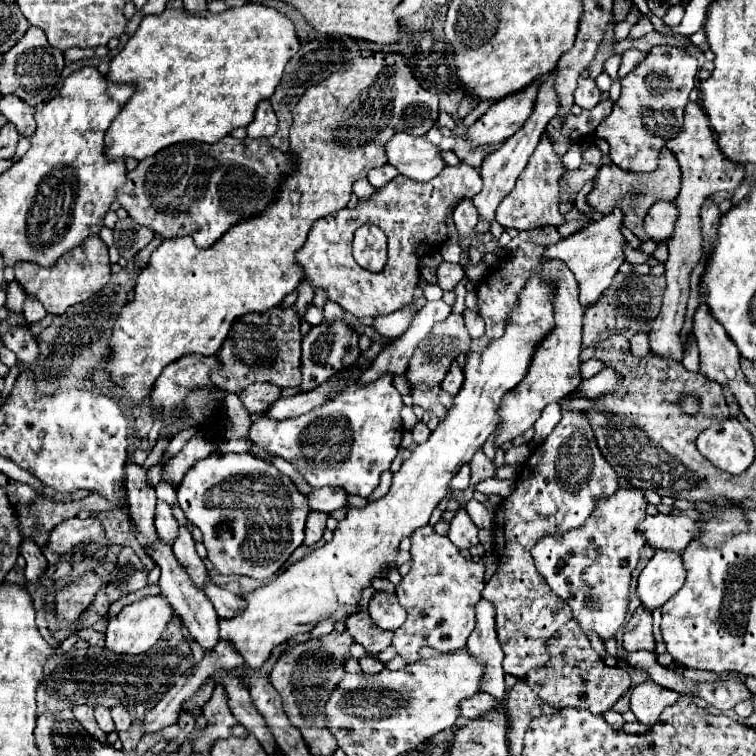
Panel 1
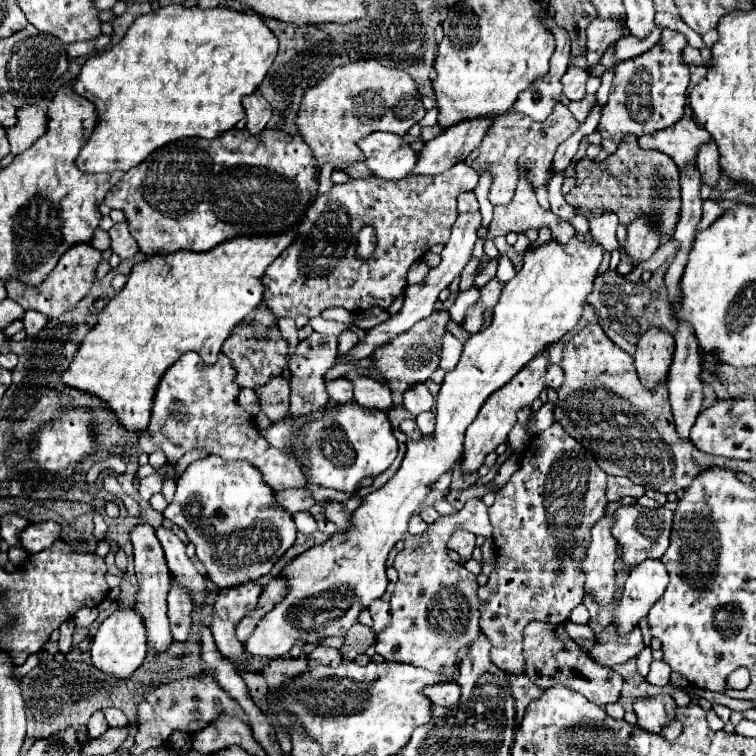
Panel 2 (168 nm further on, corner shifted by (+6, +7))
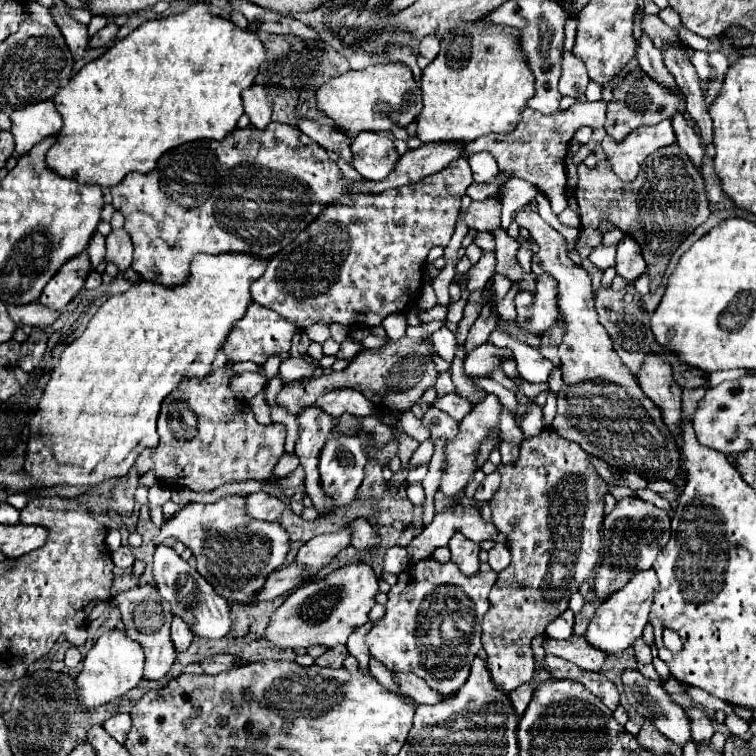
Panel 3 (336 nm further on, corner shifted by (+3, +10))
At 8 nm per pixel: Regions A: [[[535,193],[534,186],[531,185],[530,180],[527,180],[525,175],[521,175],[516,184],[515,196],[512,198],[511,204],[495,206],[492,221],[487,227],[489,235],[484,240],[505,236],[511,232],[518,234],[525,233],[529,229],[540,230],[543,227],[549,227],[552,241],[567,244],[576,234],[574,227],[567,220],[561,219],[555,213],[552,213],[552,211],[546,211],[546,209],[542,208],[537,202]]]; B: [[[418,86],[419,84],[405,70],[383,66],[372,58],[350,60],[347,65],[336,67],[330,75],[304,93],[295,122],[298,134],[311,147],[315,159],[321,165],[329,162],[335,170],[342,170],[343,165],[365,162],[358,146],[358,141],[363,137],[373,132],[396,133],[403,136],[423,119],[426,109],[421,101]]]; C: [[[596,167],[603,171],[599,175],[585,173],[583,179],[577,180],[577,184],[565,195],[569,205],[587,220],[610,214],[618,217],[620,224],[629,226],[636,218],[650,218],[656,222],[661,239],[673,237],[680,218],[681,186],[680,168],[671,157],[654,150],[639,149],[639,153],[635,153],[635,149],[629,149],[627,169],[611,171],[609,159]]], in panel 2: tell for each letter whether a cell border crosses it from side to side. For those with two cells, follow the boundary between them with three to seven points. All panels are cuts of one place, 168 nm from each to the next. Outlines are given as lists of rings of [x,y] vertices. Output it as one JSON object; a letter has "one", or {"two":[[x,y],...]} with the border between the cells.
{"A":"one","B":"one","C":"one"}

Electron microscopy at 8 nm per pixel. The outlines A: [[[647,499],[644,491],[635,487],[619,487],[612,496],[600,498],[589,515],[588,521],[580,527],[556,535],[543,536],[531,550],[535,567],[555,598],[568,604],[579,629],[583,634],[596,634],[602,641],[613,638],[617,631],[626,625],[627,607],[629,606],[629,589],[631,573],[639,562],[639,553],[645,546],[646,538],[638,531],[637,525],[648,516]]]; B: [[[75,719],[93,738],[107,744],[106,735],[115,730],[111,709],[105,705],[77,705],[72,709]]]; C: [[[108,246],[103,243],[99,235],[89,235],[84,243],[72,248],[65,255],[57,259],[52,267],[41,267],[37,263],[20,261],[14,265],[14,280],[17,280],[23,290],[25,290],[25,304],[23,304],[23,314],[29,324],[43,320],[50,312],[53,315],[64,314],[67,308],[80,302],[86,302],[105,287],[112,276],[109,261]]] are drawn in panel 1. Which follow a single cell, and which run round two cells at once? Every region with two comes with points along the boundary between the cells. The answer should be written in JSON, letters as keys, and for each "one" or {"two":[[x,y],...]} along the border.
{"A":"one","B":{"two":[[94,707],[94,720],[105,735]]},"C":{"two":[[26,295],[31,294],[47,312]]}}

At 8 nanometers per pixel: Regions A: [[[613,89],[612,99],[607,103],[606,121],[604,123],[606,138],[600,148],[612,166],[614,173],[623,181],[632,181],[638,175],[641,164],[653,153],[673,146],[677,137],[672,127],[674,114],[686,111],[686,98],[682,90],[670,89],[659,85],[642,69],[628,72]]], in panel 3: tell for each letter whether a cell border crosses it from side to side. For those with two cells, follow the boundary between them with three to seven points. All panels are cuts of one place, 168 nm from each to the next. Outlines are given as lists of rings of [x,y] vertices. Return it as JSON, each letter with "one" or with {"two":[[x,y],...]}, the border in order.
{"A":{"two":[[670,119],[666,118],[654,125],[640,126],[620,141],[606,135]]}}

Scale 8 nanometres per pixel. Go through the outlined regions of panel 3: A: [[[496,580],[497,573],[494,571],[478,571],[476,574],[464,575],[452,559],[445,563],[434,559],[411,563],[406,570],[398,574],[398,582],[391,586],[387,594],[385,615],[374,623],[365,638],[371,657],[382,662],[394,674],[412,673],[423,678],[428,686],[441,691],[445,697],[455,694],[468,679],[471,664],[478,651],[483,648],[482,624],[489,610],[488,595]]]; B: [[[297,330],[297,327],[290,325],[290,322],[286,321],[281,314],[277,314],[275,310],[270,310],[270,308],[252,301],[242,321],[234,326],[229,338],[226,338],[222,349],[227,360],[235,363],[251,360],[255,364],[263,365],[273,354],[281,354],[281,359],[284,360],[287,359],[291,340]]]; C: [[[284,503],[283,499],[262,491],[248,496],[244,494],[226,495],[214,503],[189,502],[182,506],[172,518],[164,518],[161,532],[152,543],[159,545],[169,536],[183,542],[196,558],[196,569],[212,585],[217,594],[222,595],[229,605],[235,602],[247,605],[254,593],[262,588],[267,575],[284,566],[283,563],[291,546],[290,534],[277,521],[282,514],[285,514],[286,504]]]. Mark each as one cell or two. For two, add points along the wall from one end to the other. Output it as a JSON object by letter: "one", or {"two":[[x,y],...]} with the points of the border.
{"A":"one","B":"one","C":{"two":[[247,496],[246,510],[252,517],[276,521]]}}

